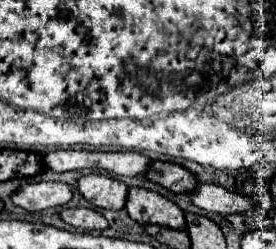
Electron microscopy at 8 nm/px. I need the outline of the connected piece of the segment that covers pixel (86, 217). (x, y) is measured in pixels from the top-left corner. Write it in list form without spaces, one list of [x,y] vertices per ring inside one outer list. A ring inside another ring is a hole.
[[[63,208],[59,216],[63,222],[75,228],[83,228],[83,230],[105,230],[107,228],[107,220],[91,208]]]

